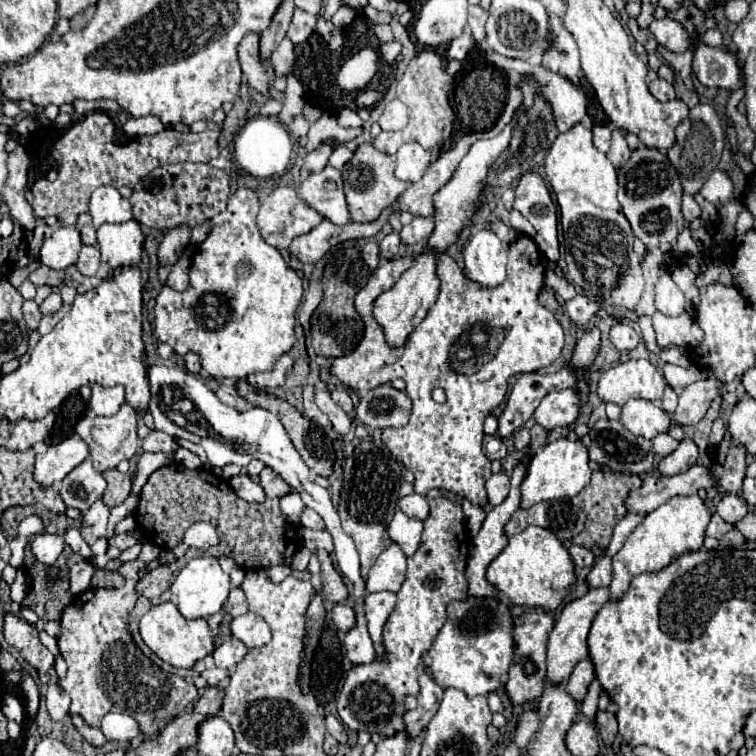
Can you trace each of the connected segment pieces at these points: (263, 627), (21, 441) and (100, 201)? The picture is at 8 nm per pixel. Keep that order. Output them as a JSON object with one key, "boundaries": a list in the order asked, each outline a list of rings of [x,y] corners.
{"boundaries":[[[[252,612],[242,614],[232,620],[232,634],[238,640],[242,640],[248,648],[264,646],[272,638],[268,624],[258,614],[252,614]]],[[[50,412],[48,416],[42,420],[18,420],[12,430],[10,430],[10,438],[6,442],[8,450],[28,450],[32,448],[36,442],[45,441],[50,434],[51,429],[55,423],[55,414]]],[[[100,186],[98,190],[94,190],[88,212],[96,228],[104,222],[120,224],[120,222],[128,222],[134,218],[128,198],[120,196],[120,192],[114,186]]]]}

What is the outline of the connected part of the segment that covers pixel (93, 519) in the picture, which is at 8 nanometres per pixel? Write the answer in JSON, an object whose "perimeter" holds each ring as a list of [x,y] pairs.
{"perimeter":[[[102,500],[94,502],[94,506],[90,506],[90,510],[86,510],[86,514],[82,518],[82,524],[80,524],[80,532],[82,532],[82,538],[88,544],[94,544],[96,538],[106,536],[108,512],[110,512],[110,508],[104,506]]]}

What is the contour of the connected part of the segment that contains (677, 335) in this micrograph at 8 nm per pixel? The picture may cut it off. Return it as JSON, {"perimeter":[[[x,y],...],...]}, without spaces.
{"perimeter":[[[662,312],[652,314],[652,324],[656,330],[656,340],[658,346],[684,346],[684,348],[694,348],[702,342],[704,332],[698,328],[696,320],[692,316],[682,316],[682,318],[668,318]]]}

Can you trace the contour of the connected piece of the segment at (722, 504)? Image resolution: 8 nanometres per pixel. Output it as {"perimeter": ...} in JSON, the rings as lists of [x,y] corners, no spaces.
{"perimeter":[[[724,494],[716,506],[716,512],[728,522],[728,524],[736,524],[740,522],[746,514],[748,514],[748,506],[744,502],[744,498],[740,498],[738,494]]]}

